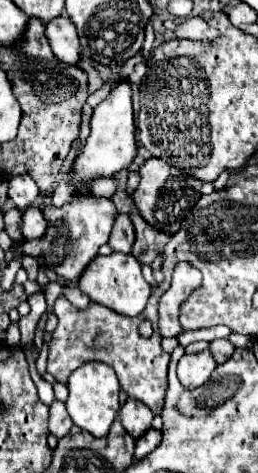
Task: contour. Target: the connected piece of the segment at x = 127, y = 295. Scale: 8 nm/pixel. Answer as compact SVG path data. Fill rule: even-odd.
M120 252L110 256L96 256L80 278L80 290L88 294L92 302L98 302L124 316L138 316L150 298L150 286L142 276L142 264L132 254Z

